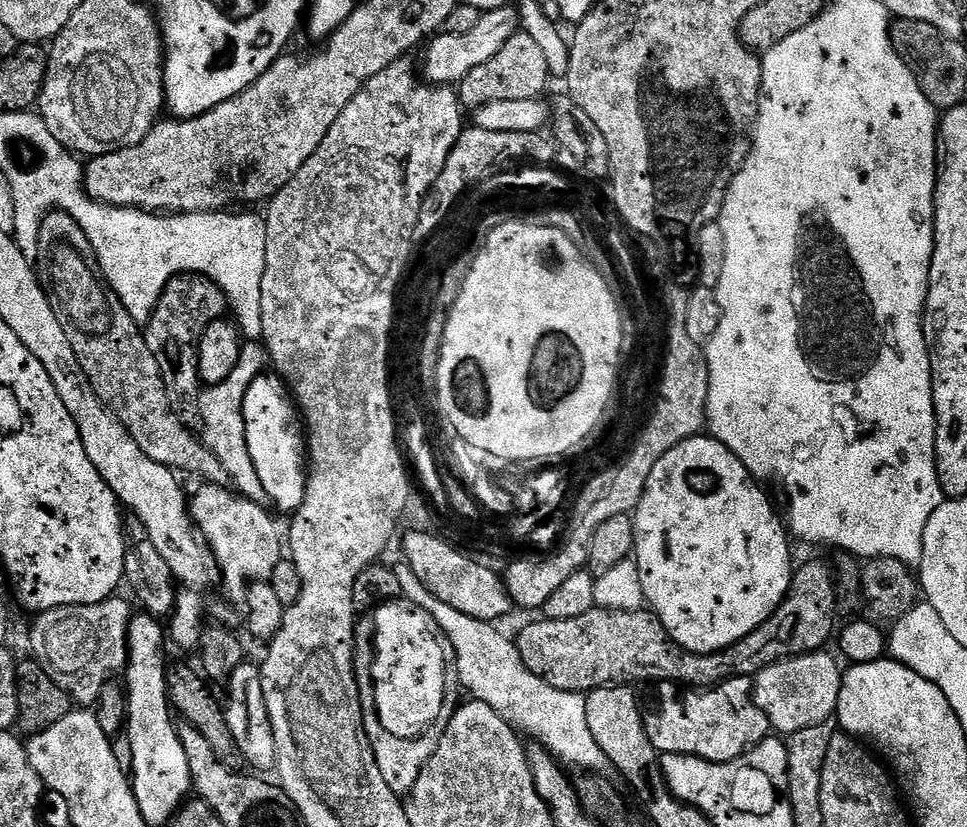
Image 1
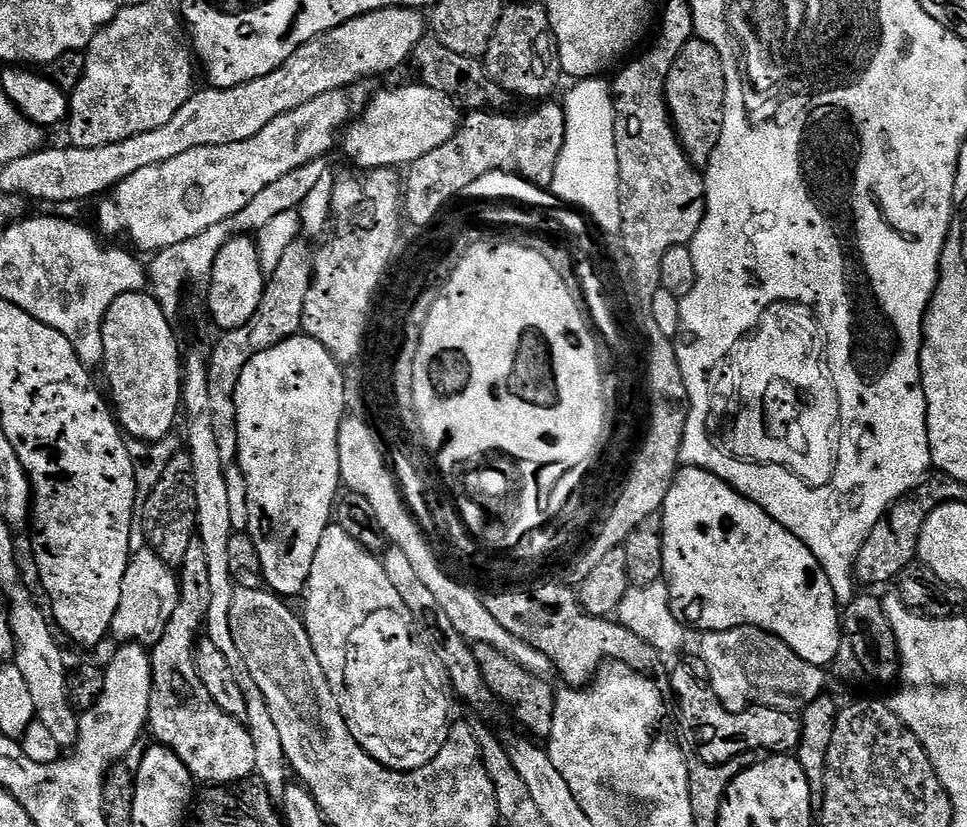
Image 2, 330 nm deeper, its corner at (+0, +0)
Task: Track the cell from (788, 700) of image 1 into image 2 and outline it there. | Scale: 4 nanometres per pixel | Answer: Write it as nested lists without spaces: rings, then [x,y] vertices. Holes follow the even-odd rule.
[[[738,626],[734,630],[705,632],[699,639],[700,656],[708,667],[706,679],[716,697],[730,709],[755,706],[800,714],[810,702],[825,695],[825,669],[806,662],[806,658],[798,658],[782,638],[766,630]]]

